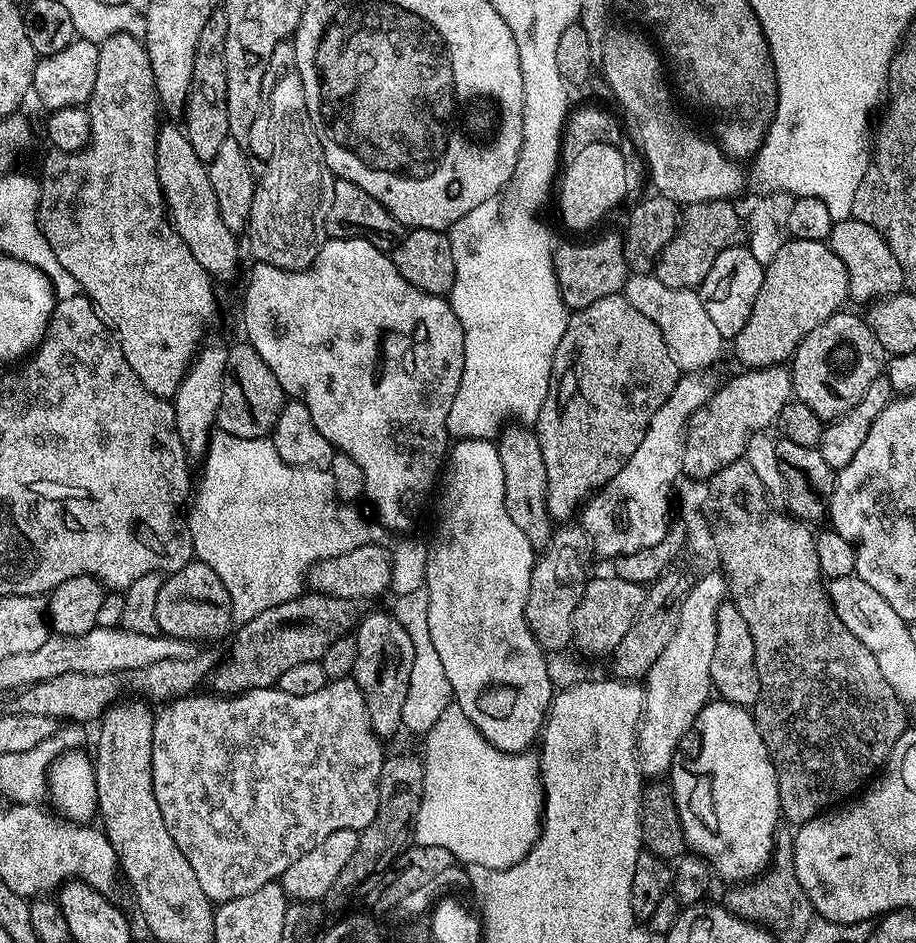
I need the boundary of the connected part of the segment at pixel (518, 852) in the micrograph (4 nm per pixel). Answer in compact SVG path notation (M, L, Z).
M455 706L448 707L432 731L423 737L425 761L436 755L453 760L456 768L444 768L436 773L432 766L424 770L424 793L416 811L414 840L422 846L442 846L461 865L477 864L483 868L509 868L514 866L536 844L540 837L540 822L544 810L544 785L540 782L540 758L535 751L503 752L498 750Z

